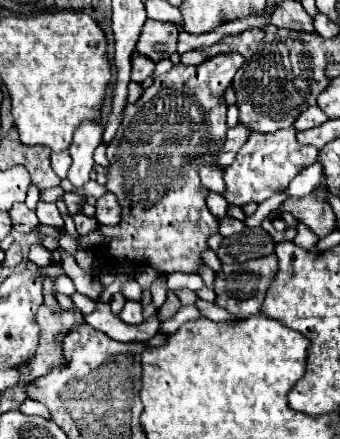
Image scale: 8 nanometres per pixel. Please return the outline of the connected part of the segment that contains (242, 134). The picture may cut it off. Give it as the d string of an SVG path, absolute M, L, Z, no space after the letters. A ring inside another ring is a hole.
M243 123L235 125L233 129L227 129L227 139L225 139L225 145L223 145L221 153L219 153L219 161L221 161L223 167L231 165L231 161L235 159L237 151L243 147L243 143L247 141L249 135L251 135L251 129L247 125L243 125Z

